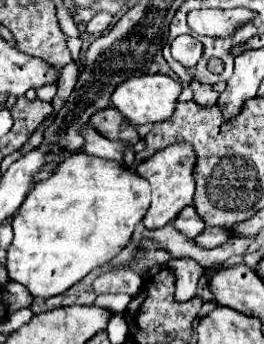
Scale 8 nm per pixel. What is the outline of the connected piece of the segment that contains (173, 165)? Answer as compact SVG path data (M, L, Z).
M176 143L172 147L166 147L164 151L158 151L156 155L152 155L150 159L142 161L136 167L136 173L148 179L152 185L152 205L144 217L144 225L148 229L160 229L172 223L186 205L192 205L194 189L196 189L192 177L194 165L196 165L196 153L192 151L192 147L188 147L188 143Z

